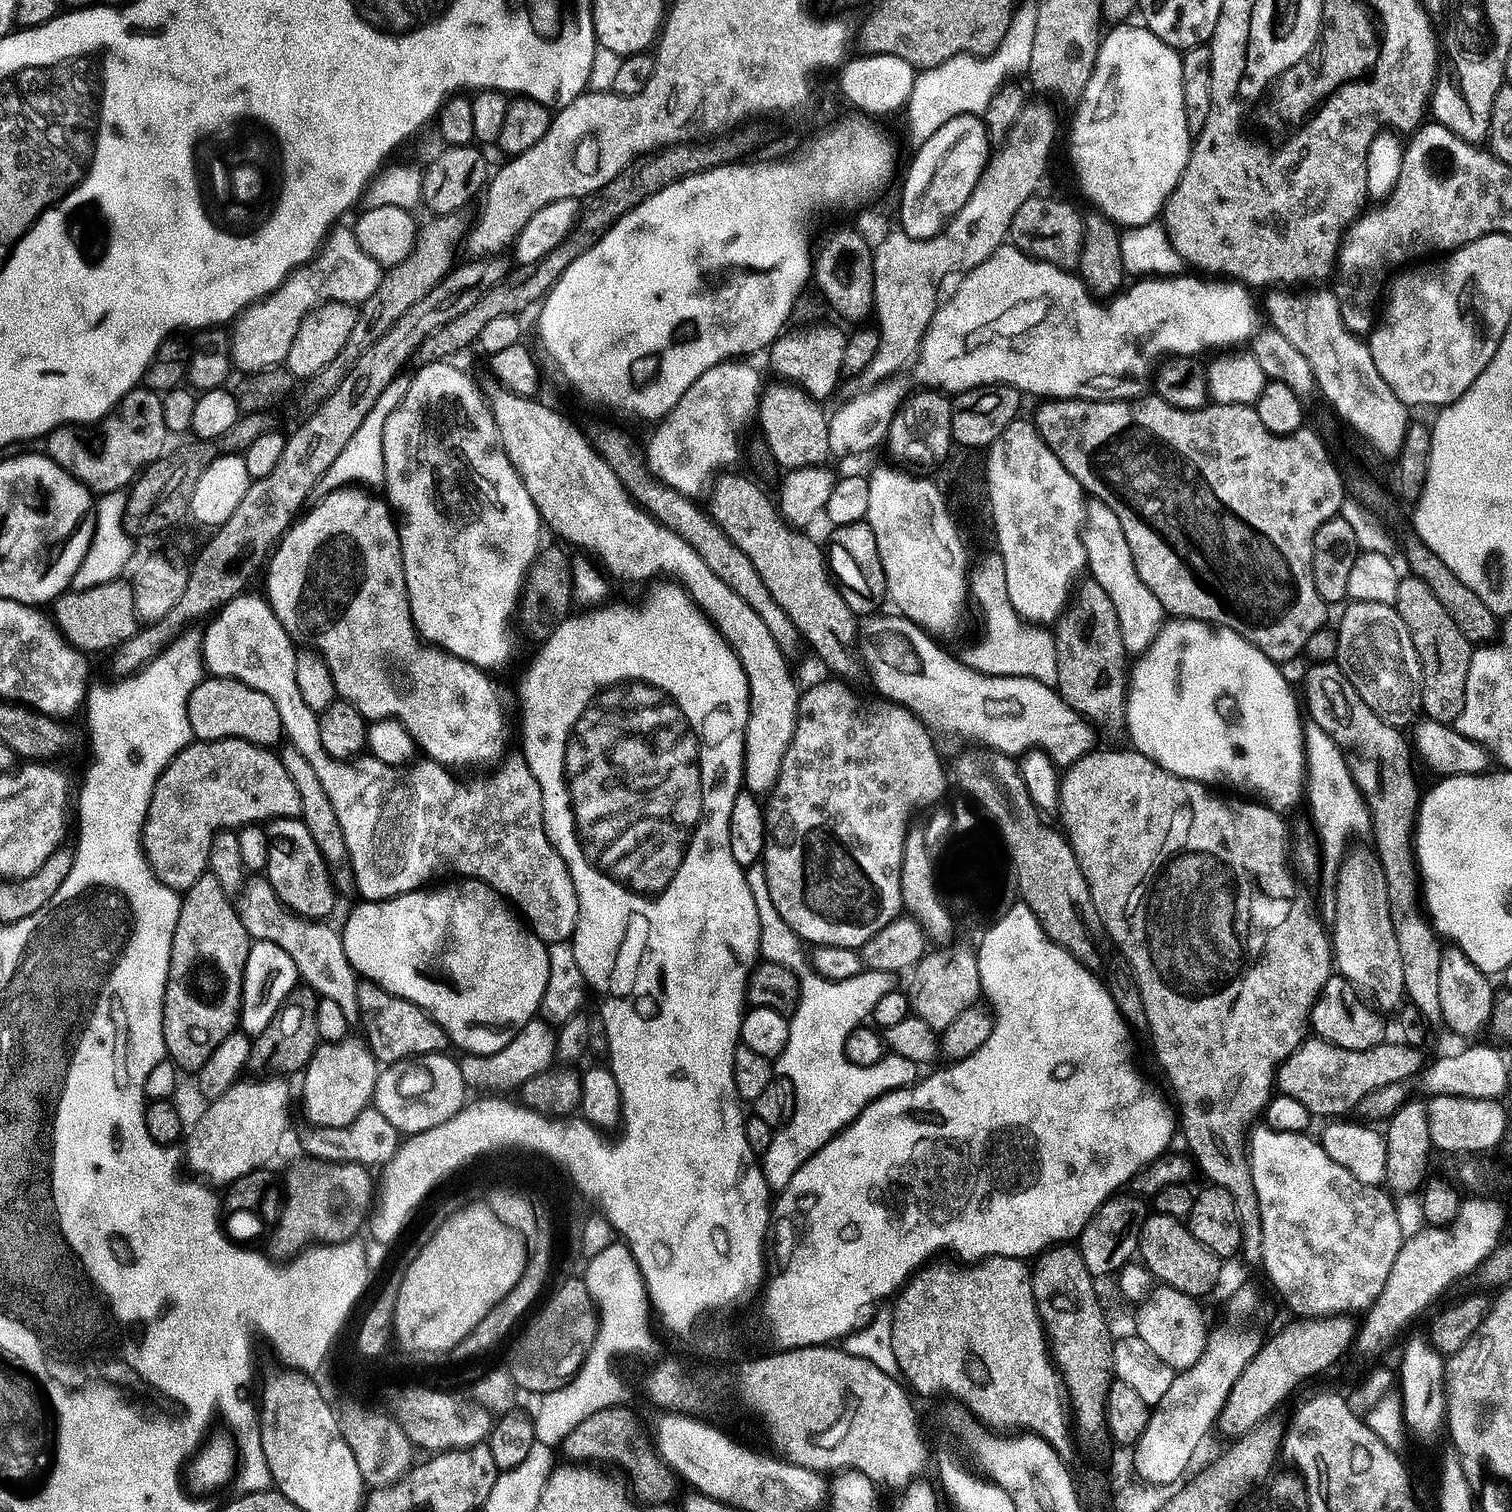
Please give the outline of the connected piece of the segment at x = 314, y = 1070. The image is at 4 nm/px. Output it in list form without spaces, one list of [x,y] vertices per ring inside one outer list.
[[[349,1038],[340,1044],[321,1043],[302,1076],[304,1112],[310,1125],[317,1128],[350,1126],[373,1103],[381,1073],[381,1065],[377,1064],[363,1039]]]

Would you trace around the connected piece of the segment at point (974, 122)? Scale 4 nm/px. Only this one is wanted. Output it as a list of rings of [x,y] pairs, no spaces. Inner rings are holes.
[[[962,116],[947,122],[924,146],[915,153],[912,165],[908,168],[908,177],[904,180],[904,193],[900,196],[899,227],[910,238],[915,240],[932,240],[944,230],[945,224],[955,218],[972,200],[978,182],[984,176],[984,171],[990,163],[988,156],[988,125],[980,116]]]

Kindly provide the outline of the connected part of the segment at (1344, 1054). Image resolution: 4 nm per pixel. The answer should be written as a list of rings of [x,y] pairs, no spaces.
[[[1309,1038],[1305,1040],[1303,1046],[1285,1064],[1280,1065],[1280,1071],[1276,1074],[1276,1088],[1279,1095],[1297,1099],[1303,1106],[1306,1106],[1306,1110],[1313,1117],[1347,1117],[1344,1115],[1347,1112],[1356,1112],[1368,1096],[1401,1079],[1402,1074],[1400,1074],[1399,1066],[1392,1064],[1392,1048],[1390,1044],[1385,1042],[1379,1044],[1377,1048],[1359,1052],[1358,1050],[1342,1050],[1338,1046],[1327,1044],[1319,1038]]]

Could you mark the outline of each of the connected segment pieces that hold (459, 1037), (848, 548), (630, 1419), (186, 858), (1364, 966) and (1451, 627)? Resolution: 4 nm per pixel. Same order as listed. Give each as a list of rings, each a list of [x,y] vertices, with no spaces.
[[[464,880],[449,884],[452,884],[449,888],[440,888],[437,892],[421,890],[405,896],[398,896],[394,900],[360,902],[360,905],[353,910],[348,925],[342,928],[346,956],[358,977],[363,978],[369,984],[377,984],[378,987],[385,988],[387,992],[406,1002],[414,1002],[414,1006],[418,1006],[423,1012],[429,1012],[434,1018],[434,1022],[438,1022],[438,1026],[442,1026],[442,1030],[446,1030],[449,1041],[455,1047],[457,1044],[461,1048],[461,1053],[470,1056],[496,1055],[506,1046],[510,1046],[514,1042],[514,1038],[517,1038],[519,1032],[531,1020],[535,1020],[541,1015],[543,996],[546,994],[547,984],[550,982],[549,945],[536,937],[536,933],[532,931],[531,927],[514,911],[513,905],[509,904],[499,892],[495,892],[489,884],[483,884],[481,880]]]
[[[866,522],[836,528],[833,533],[832,545],[826,548],[831,579],[856,617],[875,617],[883,609],[880,607],[884,600],[886,604],[889,599],[886,570],[882,566],[882,554],[878,554],[878,538],[874,538],[874,530]]]
[[[624,1406],[602,1410],[586,1419],[569,1437],[564,1440],[562,1452],[569,1456],[569,1461],[580,1466],[608,1466],[613,1464],[621,1468],[632,1479],[631,1491],[635,1499],[645,1506],[651,1504],[668,1504],[676,1492],[678,1477],[668,1463],[656,1451],[655,1443],[644,1433],[642,1425],[636,1421],[632,1412],[627,1412]]]
[[[222,740],[206,741],[204,743],[194,742],[186,750],[182,750],[170,762],[170,766],[161,772],[158,778],[157,788],[152,795],[150,810],[148,811],[148,820],[144,826],[144,854],[148,858],[148,865],[154,870],[154,874],[166,886],[170,886],[174,891],[186,894],[203,876],[209,875],[212,862],[212,845],[221,832],[229,830],[239,830],[245,828],[248,824],[263,825],[265,822],[271,822],[276,819],[294,819],[301,815],[302,798],[298,794],[298,788],[294,786],[290,774],[286,774],[286,766],[282,766],[279,755],[275,751],[267,748],[261,748],[258,745],[251,744],[244,740]]]
[[[1353,851],[1340,868],[1337,912],[1332,921],[1333,961],[1339,975],[1362,991],[1374,1008],[1389,1014],[1399,1011],[1405,1003],[1405,975],[1392,920],[1388,880],[1379,857],[1369,852]]]
[[[1408,574],[1401,579],[1394,607],[1402,622],[1406,622],[1410,638],[1414,638],[1414,646],[1420,655],[1420,665],[1424,671],[1423,711],[1427,719],[1451,725],[1464,709],[1466,678],[1470,674],[1474,646],[1438,602],[1430,586],[1416,575]]]

